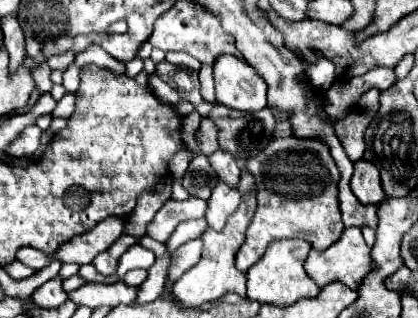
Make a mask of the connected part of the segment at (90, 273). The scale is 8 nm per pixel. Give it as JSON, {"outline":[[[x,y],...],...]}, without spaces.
{"outline":[[[89,263],[89,265],[83,265],[81,267],[81,271],[79,271],[79,275],[81,277],[85,277],[87,282],[98,282],[104,284],[113,284],[119,281],[117,276],[104,276],[95,269],[95,265],[93,263]]]}

